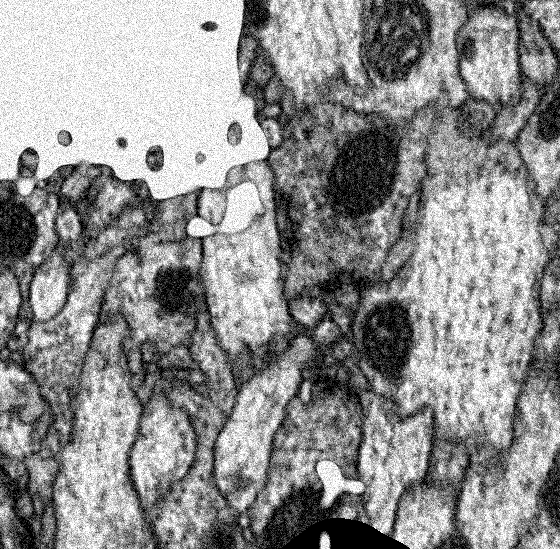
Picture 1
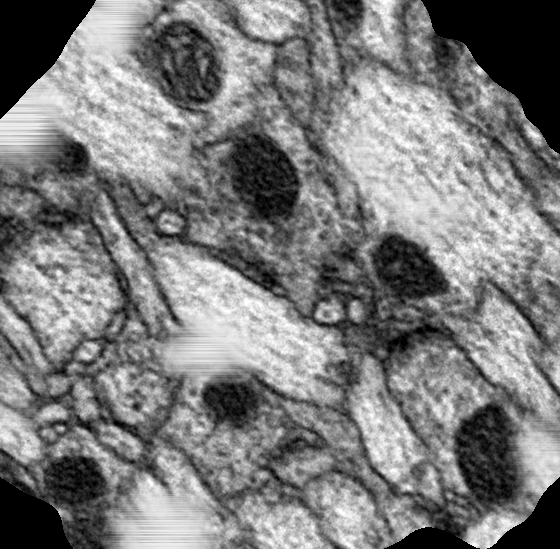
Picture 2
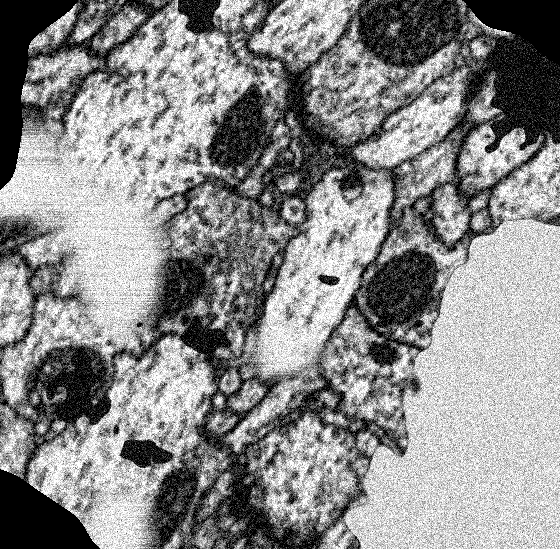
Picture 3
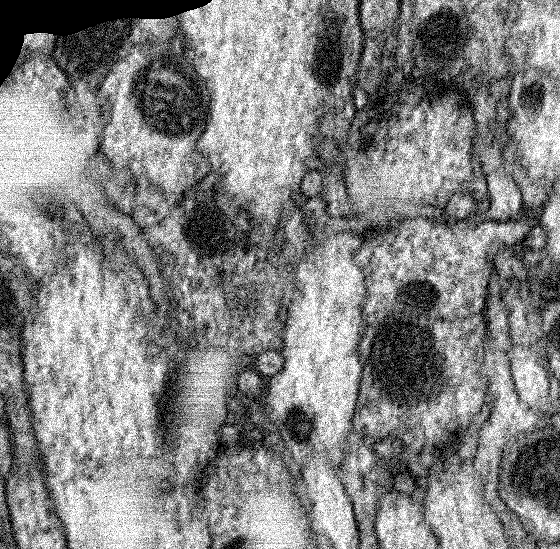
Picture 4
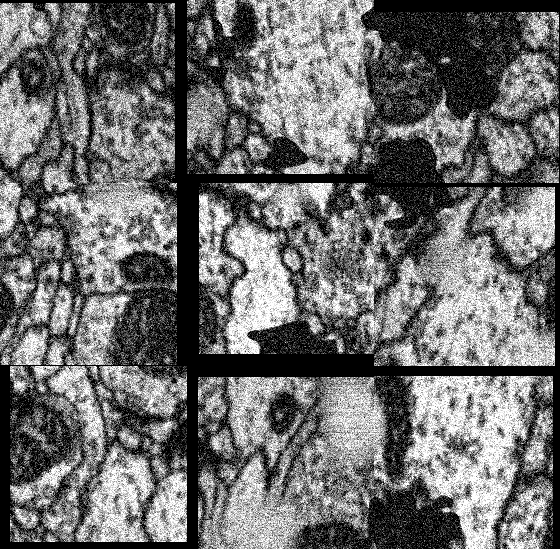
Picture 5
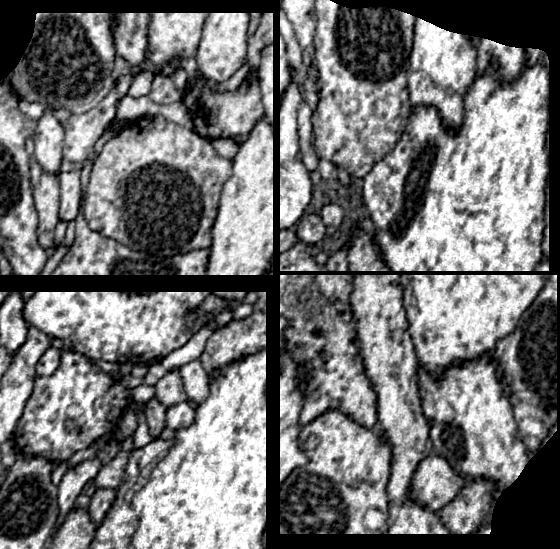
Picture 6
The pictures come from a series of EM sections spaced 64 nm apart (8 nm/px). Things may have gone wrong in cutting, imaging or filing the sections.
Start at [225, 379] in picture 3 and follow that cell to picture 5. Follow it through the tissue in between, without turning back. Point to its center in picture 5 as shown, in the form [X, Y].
[260, 151]

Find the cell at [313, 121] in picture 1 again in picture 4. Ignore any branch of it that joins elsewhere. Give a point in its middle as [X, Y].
[221, 269]

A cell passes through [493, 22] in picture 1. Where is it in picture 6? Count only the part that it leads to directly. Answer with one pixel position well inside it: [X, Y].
[435, 482]

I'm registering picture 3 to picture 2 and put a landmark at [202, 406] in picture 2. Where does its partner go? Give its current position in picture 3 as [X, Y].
[404, 320]

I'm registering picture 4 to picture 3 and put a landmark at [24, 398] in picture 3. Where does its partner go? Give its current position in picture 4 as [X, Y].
[146, 57]

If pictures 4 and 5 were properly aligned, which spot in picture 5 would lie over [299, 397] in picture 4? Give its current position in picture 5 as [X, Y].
[283, 381]

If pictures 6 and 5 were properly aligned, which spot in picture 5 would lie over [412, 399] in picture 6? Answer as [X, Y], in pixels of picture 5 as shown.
[462, 220]

